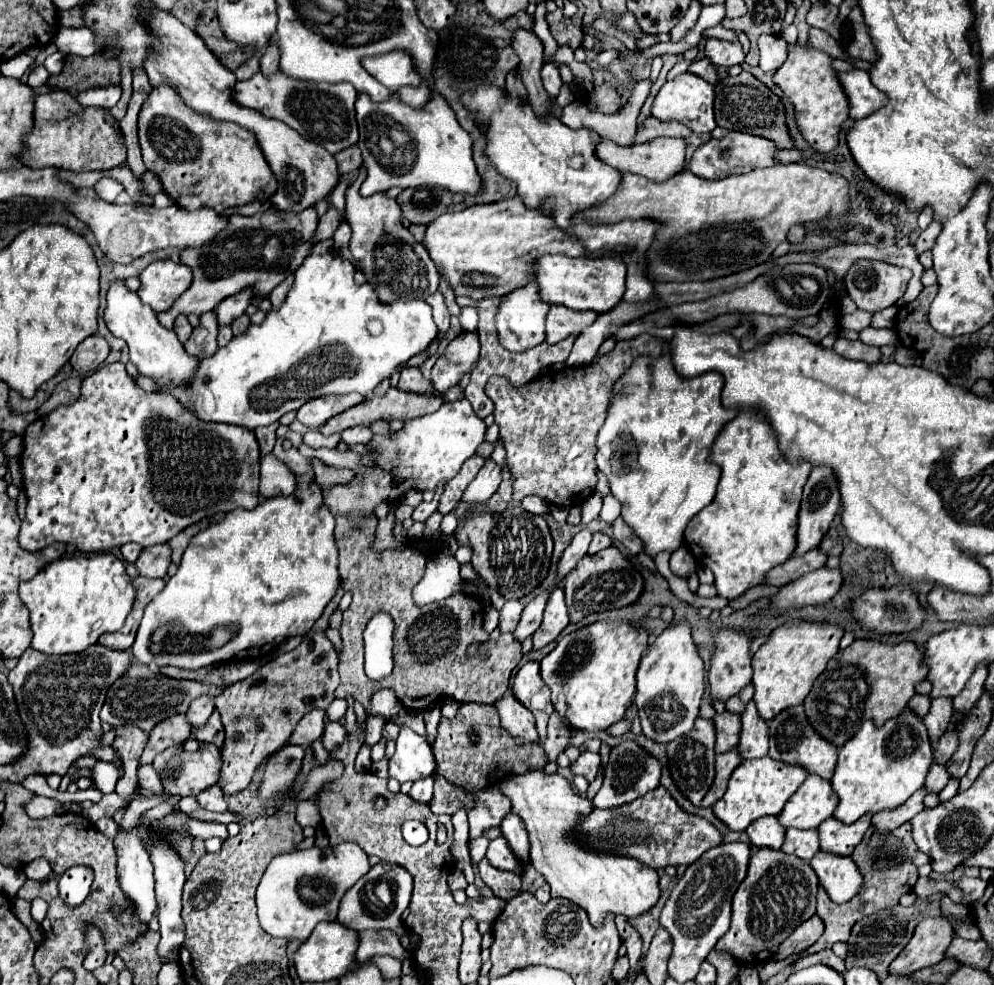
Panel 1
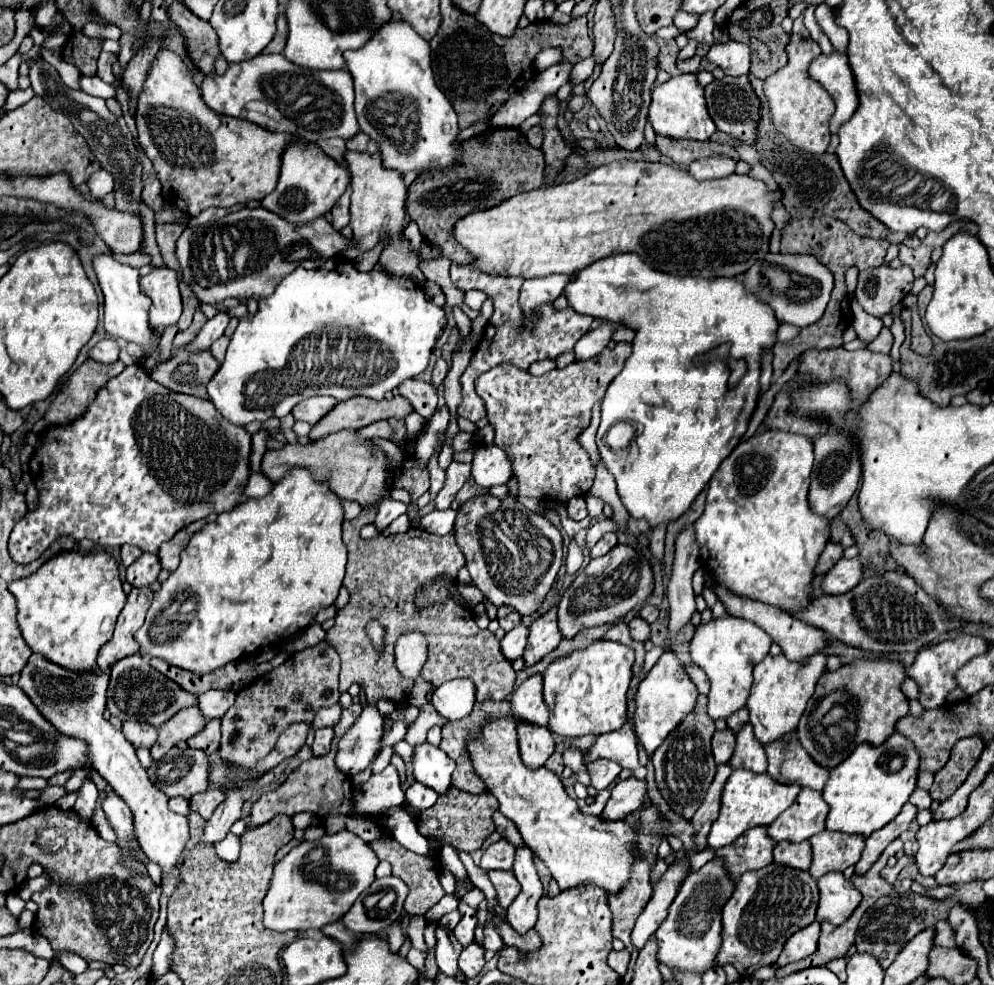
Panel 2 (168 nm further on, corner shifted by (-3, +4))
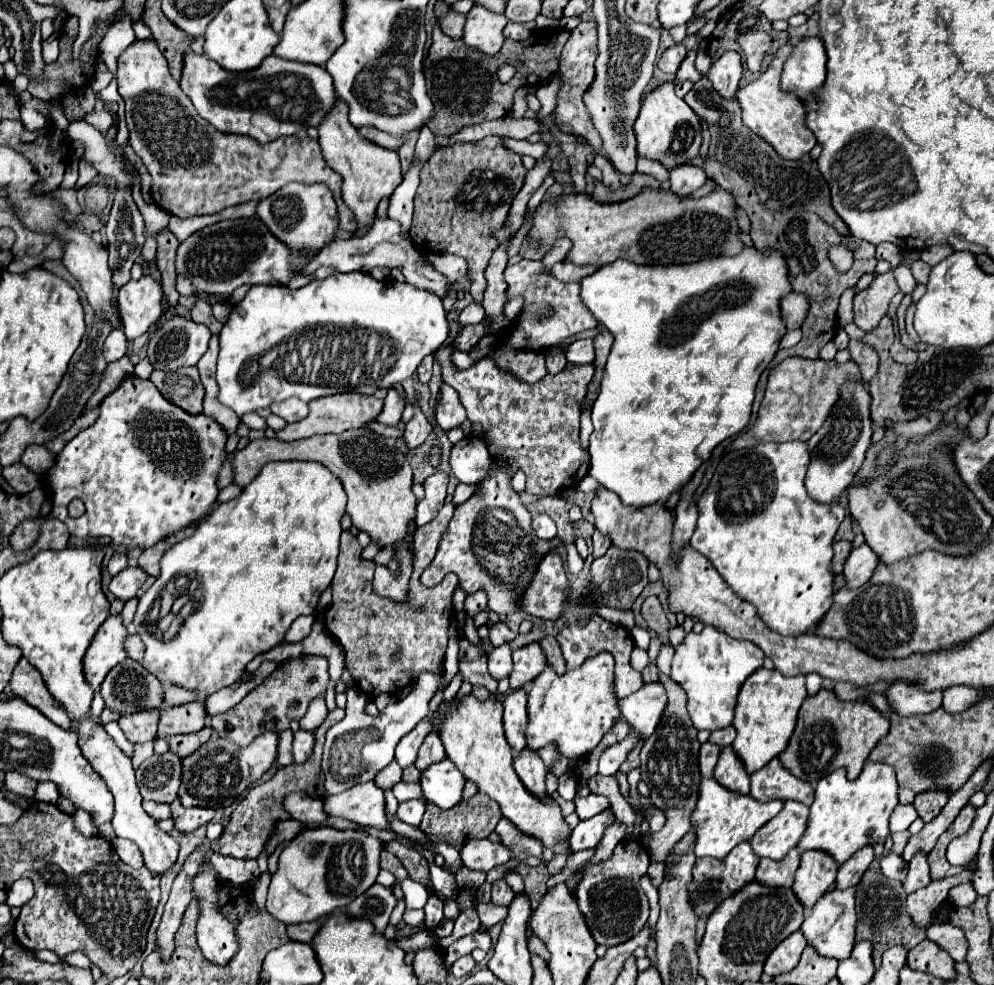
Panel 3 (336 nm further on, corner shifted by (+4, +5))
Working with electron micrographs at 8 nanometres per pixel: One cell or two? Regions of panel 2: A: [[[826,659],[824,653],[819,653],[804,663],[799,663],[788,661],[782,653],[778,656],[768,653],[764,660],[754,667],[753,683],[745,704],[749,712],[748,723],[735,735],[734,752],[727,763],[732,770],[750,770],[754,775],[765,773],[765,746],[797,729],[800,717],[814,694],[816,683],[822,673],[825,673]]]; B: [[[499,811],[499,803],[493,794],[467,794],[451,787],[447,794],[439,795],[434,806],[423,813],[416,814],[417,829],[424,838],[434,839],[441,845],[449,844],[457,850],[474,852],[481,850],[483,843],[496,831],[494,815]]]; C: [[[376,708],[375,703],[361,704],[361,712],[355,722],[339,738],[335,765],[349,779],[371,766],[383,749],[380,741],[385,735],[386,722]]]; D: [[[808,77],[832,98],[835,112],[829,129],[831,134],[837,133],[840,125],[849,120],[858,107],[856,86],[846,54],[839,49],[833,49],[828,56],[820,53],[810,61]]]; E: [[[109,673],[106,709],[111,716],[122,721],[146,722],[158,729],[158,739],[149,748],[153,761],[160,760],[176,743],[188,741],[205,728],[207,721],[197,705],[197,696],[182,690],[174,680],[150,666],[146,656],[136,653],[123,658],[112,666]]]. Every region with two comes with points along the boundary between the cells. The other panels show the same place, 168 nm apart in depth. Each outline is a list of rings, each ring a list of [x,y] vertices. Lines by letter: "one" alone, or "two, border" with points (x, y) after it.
A: two, border (748, 723), (751, 725), (753, 736), (764, 747)
B: one
C: one
D: one
E: two, border (196, 705), (192, 704), (179, 709), (156, 728)

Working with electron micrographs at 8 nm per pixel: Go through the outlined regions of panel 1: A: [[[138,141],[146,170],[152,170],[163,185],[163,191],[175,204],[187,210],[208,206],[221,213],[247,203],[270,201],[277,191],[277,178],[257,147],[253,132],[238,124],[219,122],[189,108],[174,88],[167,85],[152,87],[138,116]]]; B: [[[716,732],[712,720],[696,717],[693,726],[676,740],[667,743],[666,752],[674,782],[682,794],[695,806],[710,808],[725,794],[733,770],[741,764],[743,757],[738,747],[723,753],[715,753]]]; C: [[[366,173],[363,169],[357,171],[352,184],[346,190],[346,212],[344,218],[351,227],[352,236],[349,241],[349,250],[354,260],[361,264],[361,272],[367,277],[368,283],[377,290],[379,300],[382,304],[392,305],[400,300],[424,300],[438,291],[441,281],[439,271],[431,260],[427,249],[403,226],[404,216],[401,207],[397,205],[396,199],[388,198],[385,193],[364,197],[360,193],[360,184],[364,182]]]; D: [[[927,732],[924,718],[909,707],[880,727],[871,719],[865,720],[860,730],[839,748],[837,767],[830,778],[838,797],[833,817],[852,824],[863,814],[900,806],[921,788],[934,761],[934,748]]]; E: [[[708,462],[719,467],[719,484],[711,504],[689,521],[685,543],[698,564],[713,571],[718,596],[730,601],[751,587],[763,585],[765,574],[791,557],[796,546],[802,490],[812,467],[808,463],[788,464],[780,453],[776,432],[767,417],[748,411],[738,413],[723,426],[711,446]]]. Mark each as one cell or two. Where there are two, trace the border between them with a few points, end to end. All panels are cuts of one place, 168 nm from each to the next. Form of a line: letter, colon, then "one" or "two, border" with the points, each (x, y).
A: one
B: two, border (716, 753), (714, 780), (700, 801), (700, 805)
C: one
D: one
E: one

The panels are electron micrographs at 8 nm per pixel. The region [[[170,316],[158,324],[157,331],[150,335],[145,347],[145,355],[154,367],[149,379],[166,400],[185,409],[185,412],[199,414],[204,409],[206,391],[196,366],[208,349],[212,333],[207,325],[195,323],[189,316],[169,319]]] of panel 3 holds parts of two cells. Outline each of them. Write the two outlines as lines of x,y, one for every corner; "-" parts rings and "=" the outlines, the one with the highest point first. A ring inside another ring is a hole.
189,316
183,317
165,317
157,326
157,331
150,335
148,344
145,347
145,355
149,362
153,364
154,369
164,372
177,371
177,369
186,366
197,366
197,362
208,349
208,343
212,333
207,325
195,323
=
186,366
177,371
154,369
149,376
162,397
185,412
199,414
204,409
205,389
196,366

